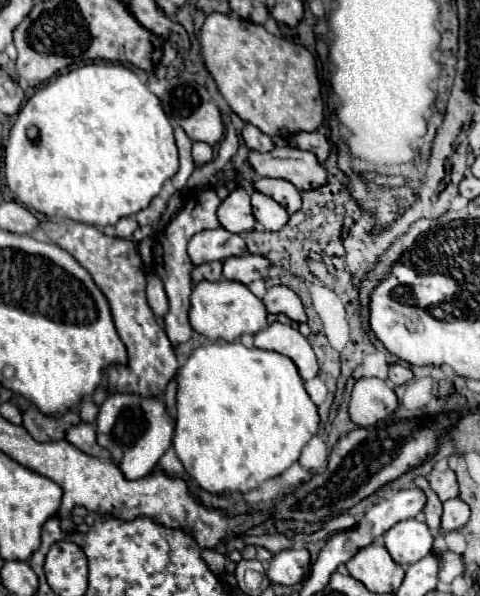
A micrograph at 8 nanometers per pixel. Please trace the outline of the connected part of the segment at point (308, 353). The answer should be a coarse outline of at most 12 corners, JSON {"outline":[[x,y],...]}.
{"outline":[[280,322],[254,334],[254,346],[292,358],[302,380],[320,370],[310,342]]}

